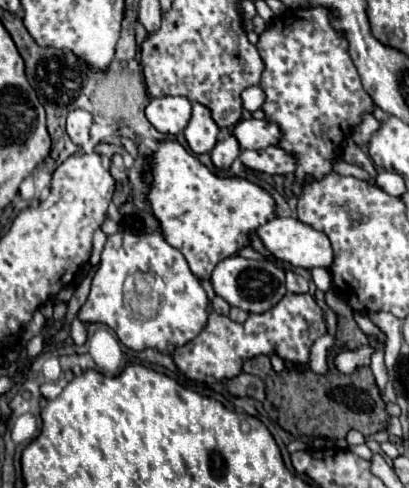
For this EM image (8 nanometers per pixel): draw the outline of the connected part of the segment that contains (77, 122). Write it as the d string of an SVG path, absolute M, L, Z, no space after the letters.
M73 110L67 116L67 134L77 146L83 146L89 142L93 126L93 116L87 110Z

